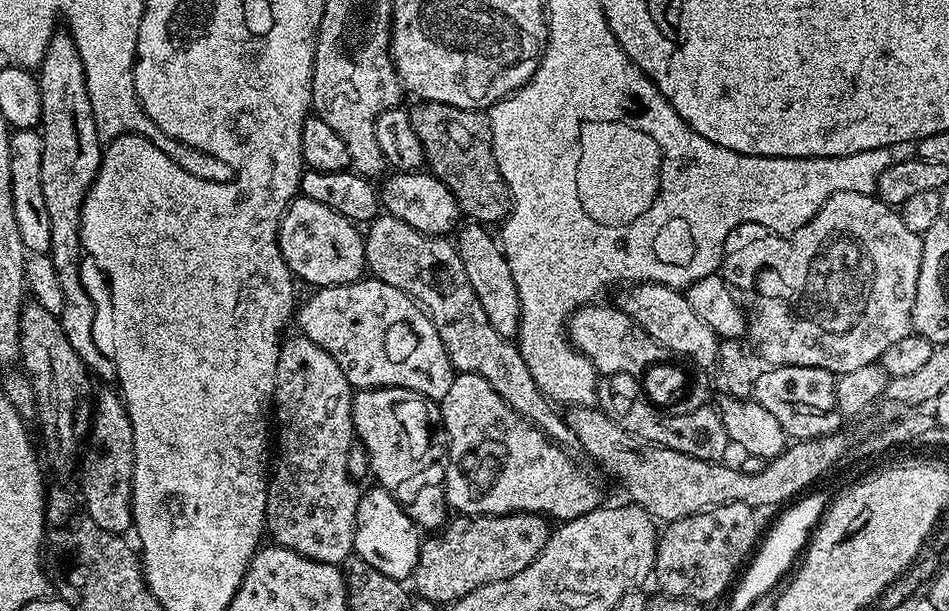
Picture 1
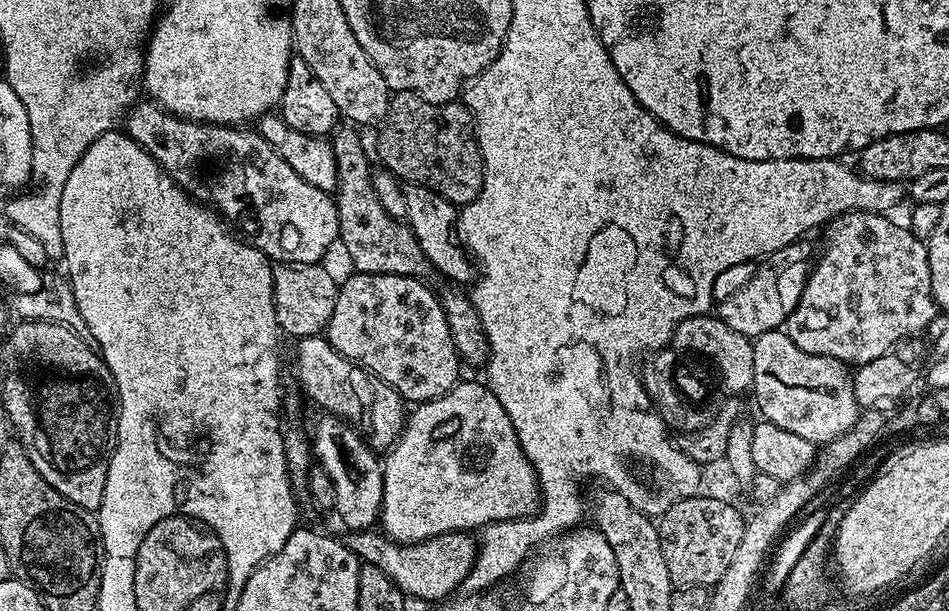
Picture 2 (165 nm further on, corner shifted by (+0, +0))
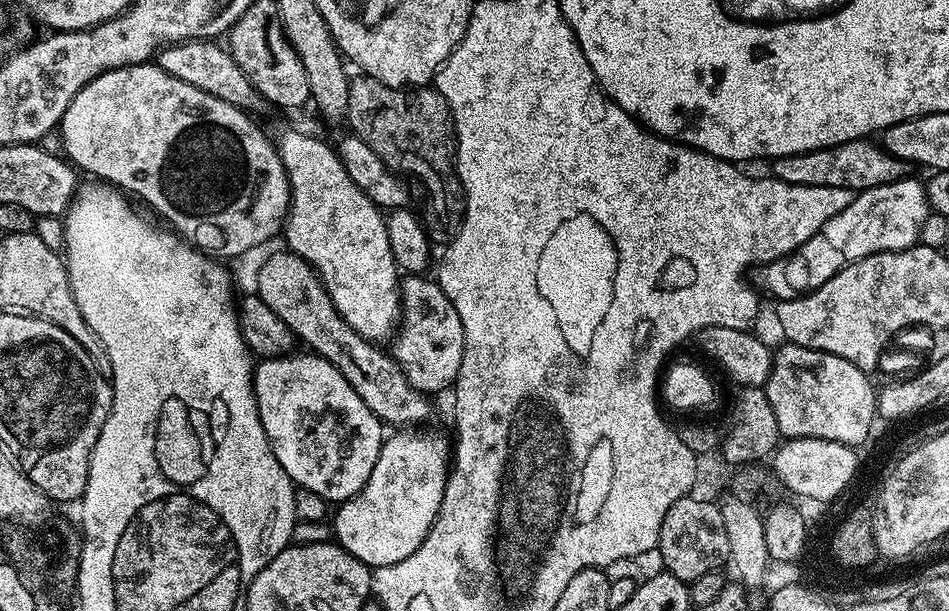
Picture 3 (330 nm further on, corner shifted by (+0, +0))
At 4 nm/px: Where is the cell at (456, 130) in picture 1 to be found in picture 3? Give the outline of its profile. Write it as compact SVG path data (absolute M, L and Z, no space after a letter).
M357 75L348 86L348 114L346 124L351 131L382 162L401 177L413 176L422 187L428 191L428 209L422 212L422 223L428 233L429 240L433 242L447 242L460 233L464 221L464 197L460 187L460 180L456 177L456 125L452 122L452 114L448 110L448 103L441 92L435 87L421 86L405 91L403 88L391 88L378 82L373 76Z

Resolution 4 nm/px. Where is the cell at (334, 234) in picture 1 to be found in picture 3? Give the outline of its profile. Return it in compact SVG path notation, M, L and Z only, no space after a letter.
M149 62L134 66L122 66L109 72L103 72L98 74L98 78L94 78L86 86L82 86L82 90L78 90L78 94L74 94L74 102L70 102L66 114L60 120L58 137L60 136L61 142L64 143L63 155L81 173L83 173L82 171L93 172L96 175L93 177L97 181L107 182L133 197L136 195L138 199L145 200L158 215L165 216L169 220L167 223L187 243L213 258L224 258L220 256L240 256L243 252L248 252L251 248L256 248L259 244L274 239L275 236L279 237L284 221L288 219L288 205L292 203L288 175L277 145L273 141L271 144L264 137L263 130L248 116L251 115L245 109L235 108L233 104L214 94L206 94L206 90L198 90L198 86L190 86L190 82L182 82L182 78L174 78L174 74L166 74L166 70L162 70L159 63Z

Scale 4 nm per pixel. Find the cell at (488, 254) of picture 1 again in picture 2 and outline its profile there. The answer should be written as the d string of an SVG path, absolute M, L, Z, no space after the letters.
M405 183L404 193L408 215L406 223L411 228L414 238L418 238L418 246L422 246L422 252L426 254L433 269L437 273L449 276L452 279L449 281L457 285L471 285L478 275L478 268L467 247L458 239L457 205L451 204L446 198L442 198L442 194L421 184Z

